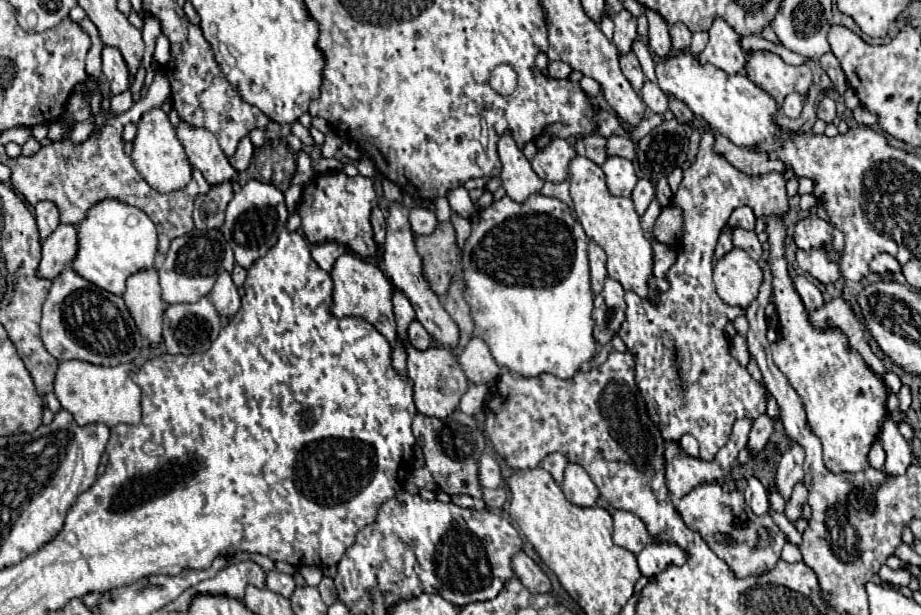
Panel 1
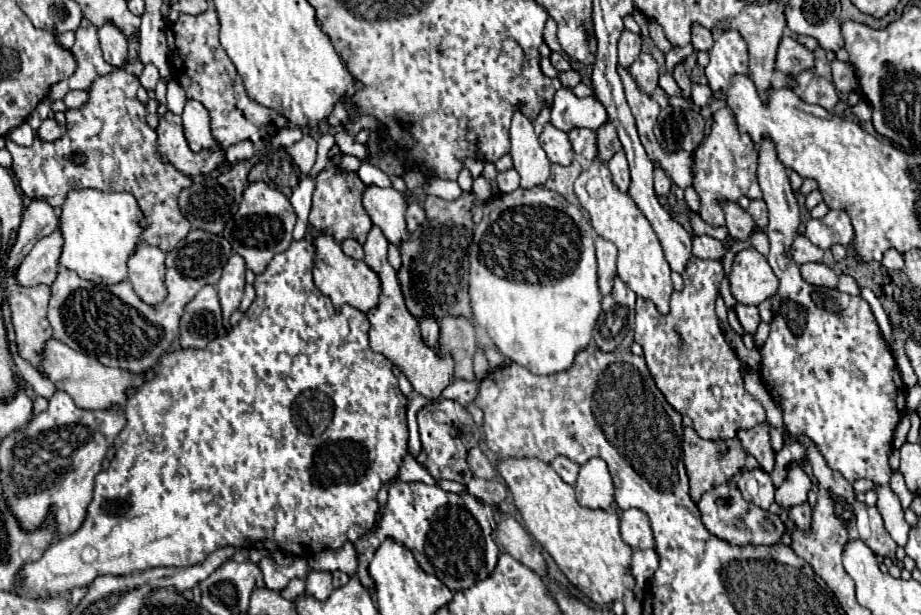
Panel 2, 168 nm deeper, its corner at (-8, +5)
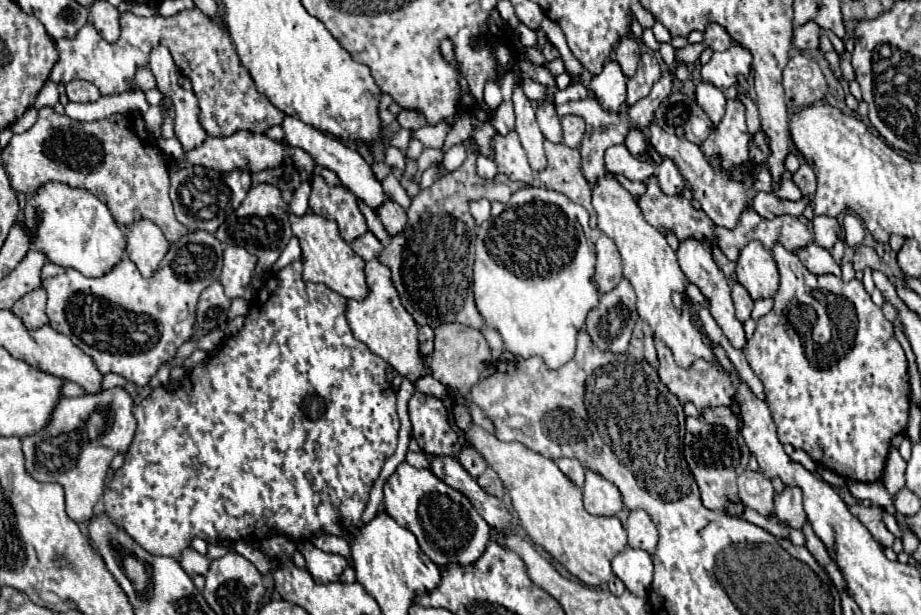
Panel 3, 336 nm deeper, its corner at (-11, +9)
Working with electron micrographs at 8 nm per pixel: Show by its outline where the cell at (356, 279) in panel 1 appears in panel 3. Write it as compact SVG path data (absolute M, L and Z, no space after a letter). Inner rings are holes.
M307 212L303 216L289 214L291 218L291 230L293 236L299 238L301 246L301 258L303 258L303 280L307 282L323 282L337 294L353 300L363 300L367 296L367 284L365 284L365 262L359 258L351 246L339 236L337 224L333 220L321 218L313 212Z

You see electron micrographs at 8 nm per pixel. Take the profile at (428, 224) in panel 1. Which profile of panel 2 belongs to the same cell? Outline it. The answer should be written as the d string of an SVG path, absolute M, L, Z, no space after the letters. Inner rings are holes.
M410 204L408 210L406 210L406 224L408 224L408 230L414 232L422 222L424 222L426 214L424 214L424 208L420 204Z

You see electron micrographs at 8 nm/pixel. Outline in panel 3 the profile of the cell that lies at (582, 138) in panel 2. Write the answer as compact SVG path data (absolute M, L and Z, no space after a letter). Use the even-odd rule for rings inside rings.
M563 116L561 118L561 126L563 126L563 144L567 144L569 148L579 148L583 134L585 134L585 122L579 116Z

